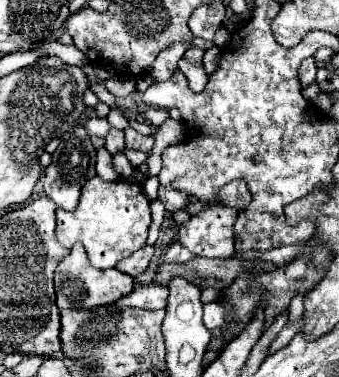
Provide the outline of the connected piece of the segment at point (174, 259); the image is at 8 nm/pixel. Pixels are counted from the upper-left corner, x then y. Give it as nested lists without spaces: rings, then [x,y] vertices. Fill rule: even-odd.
[[[178,241],[169,245],[164,254],[164,261],[172,264],[184,263],[193,258],[194,254],[183,247]]]

